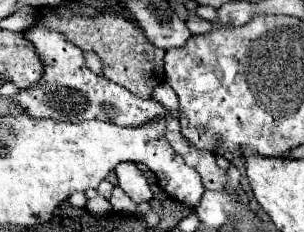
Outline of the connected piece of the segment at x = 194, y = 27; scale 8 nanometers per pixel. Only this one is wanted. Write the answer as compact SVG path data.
M200 17L188 19L188 21L186 21L186 25L188 25L188 29L190 29L194 35L198 35L198 33L204 33L204 31L210 31L212 27L216 27L216 23L204 21L204 19L200 19Z

